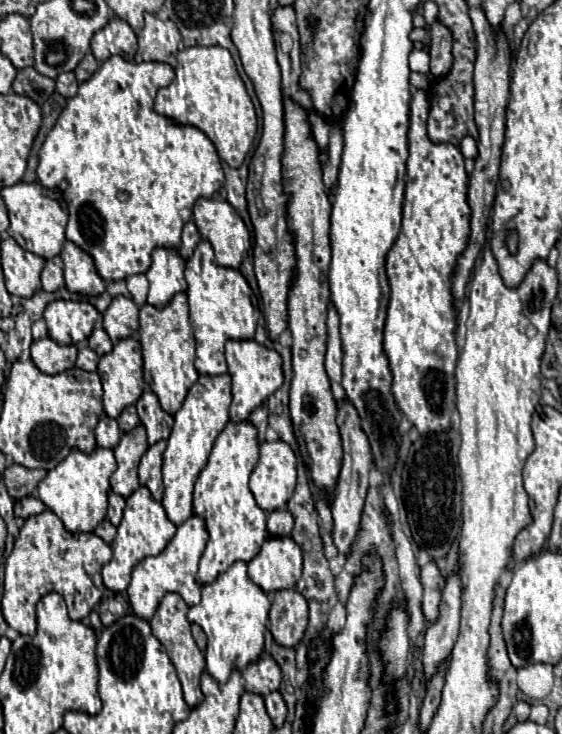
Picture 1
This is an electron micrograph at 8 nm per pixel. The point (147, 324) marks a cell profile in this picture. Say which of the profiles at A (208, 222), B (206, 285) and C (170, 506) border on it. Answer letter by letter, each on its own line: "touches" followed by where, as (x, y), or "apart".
A: apart
B: touches (193, 332)
C: touches (186, 393)

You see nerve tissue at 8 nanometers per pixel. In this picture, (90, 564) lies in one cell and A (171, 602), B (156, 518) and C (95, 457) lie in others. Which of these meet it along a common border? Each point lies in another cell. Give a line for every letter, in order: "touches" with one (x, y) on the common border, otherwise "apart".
A: apart
B: touches (103, 565)
C: touches (64, 525)

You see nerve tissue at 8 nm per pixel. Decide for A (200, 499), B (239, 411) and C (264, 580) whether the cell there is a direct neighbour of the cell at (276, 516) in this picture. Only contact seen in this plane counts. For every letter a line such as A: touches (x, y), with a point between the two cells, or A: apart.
A: touches (266, 524)
B: apart
C: touches (280, 535)

